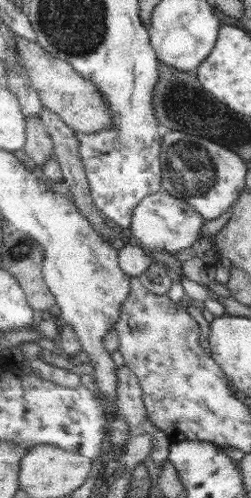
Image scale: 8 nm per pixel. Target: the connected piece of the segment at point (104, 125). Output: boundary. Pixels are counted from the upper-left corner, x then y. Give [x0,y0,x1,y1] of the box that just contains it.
[16,36,113,133]

